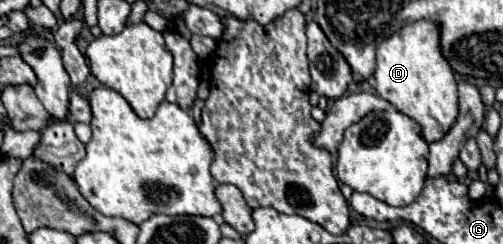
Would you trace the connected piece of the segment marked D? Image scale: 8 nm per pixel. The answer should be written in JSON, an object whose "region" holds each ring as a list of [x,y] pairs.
{"region":[[[418,20],[378,44],[376,52],[376,92],[398,112],[412,118],[422,128],[426,142],[442,140],[458,116],[456,78],[440,52],[440,30],[434,22]]]}

